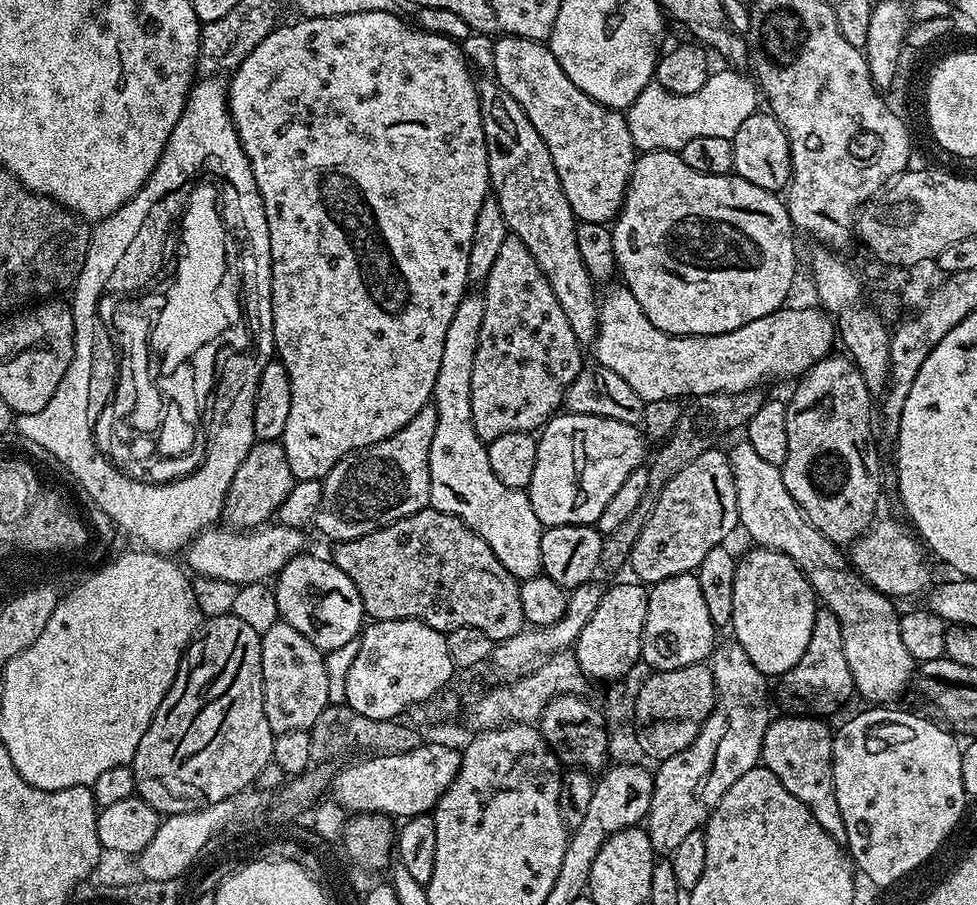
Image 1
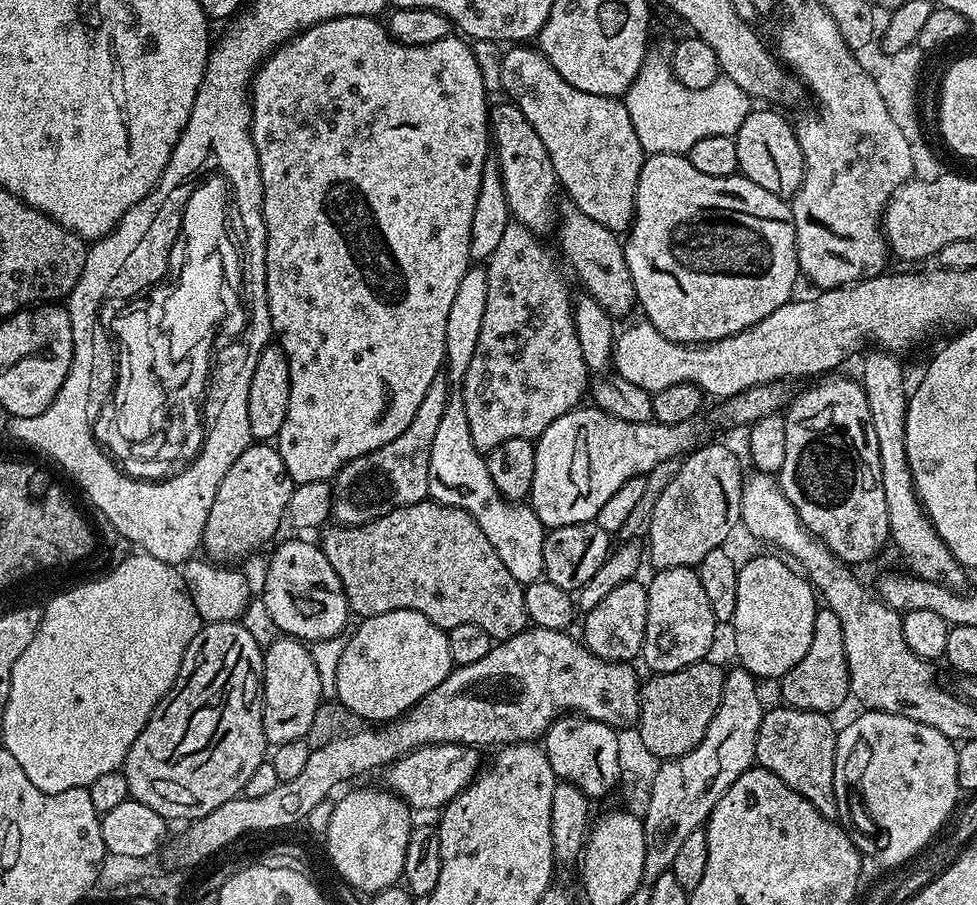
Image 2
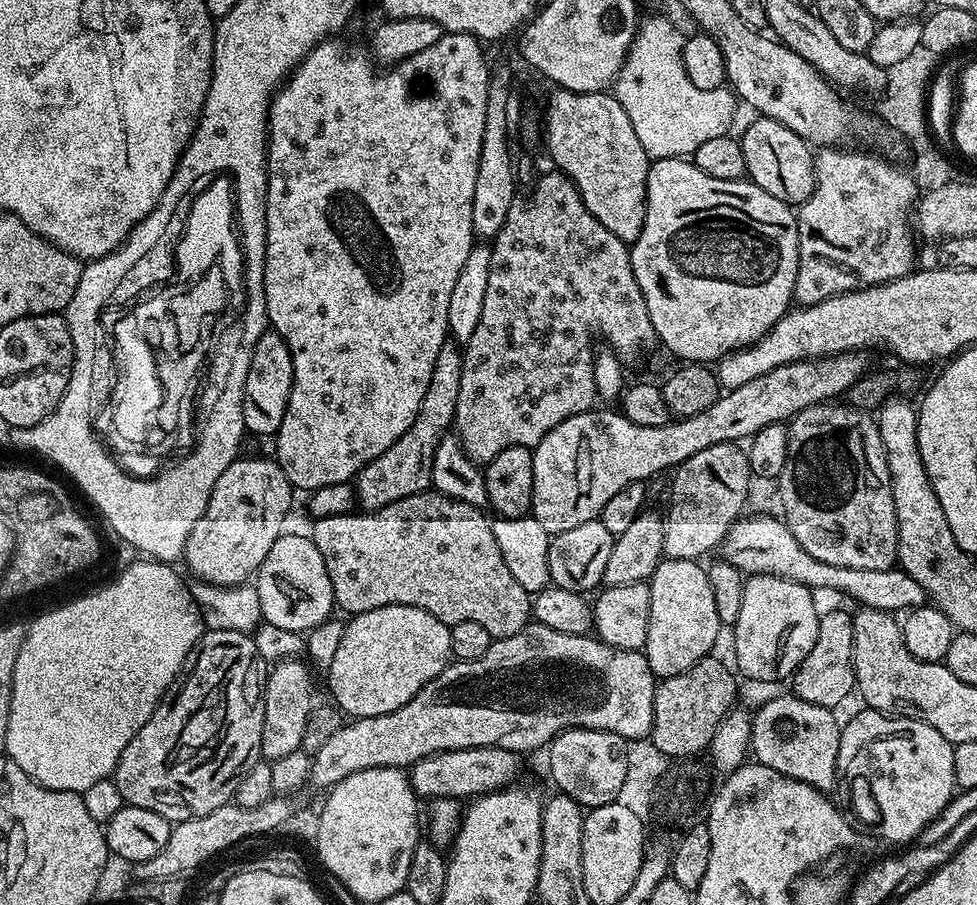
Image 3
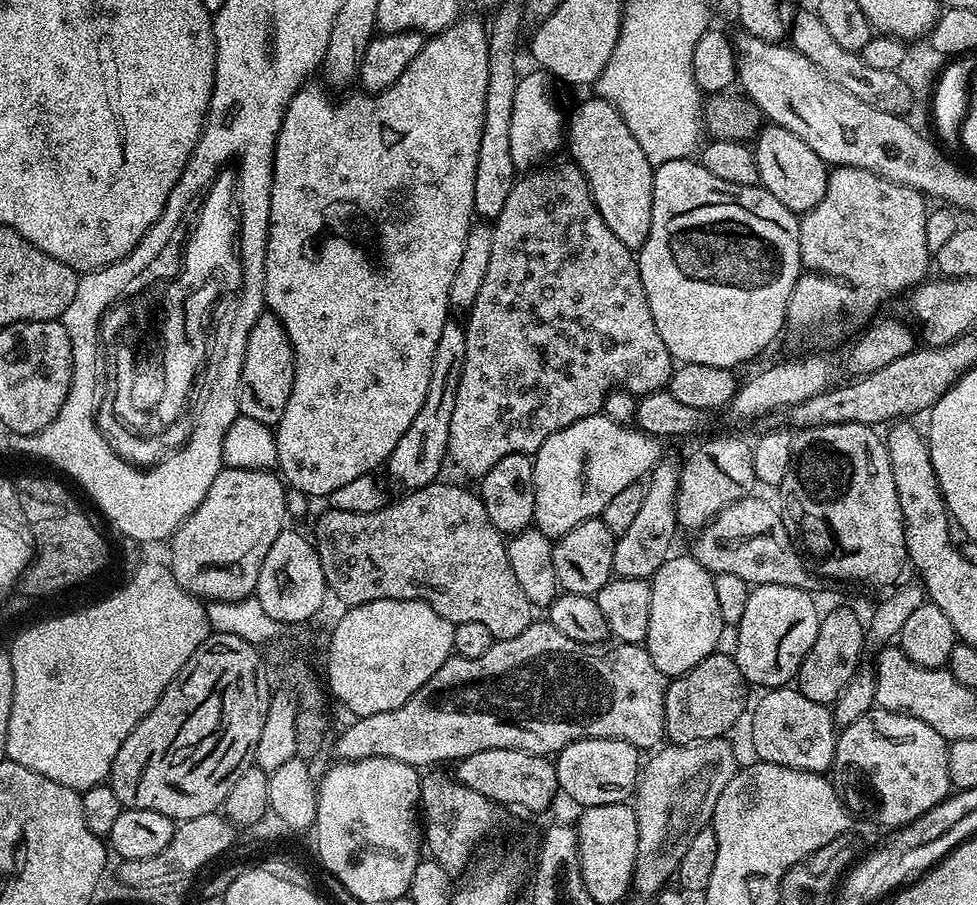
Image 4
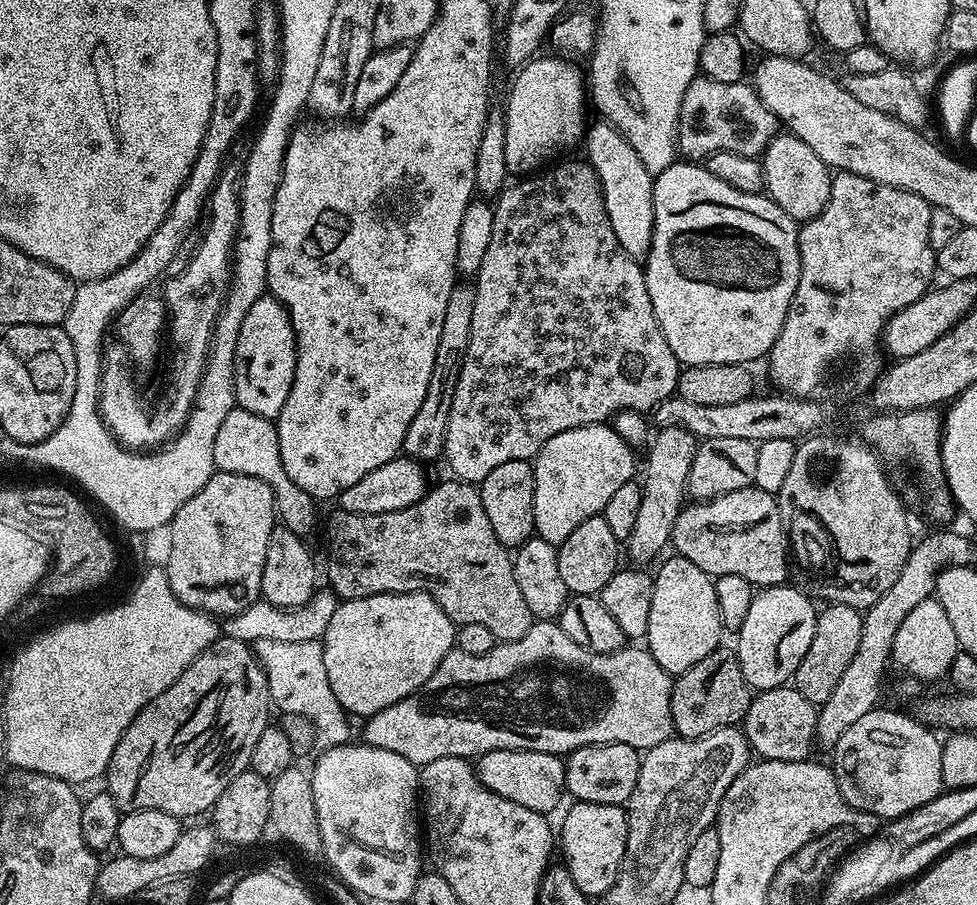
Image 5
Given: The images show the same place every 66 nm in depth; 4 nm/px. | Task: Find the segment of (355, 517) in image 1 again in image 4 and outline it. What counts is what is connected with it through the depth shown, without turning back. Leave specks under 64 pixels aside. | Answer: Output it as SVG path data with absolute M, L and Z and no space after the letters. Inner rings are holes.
M449 318L445 322L445 324L442 326L442 335L438 338L438 350L434 350L434 362L432 363L432 369L430 370L430 386L426 390L426 402L422 402L422 410L418 410L418 414L414 418L414 422L410 422L410 430L406 430L406 434L402 434L402 438L398 438L398 446L394 446L394 450L390 454L390 458L388 459L388 461L386 461L386 469L388 468L389 478L392 479L394 483L401 484L401 486L402 486L401 489L411 490L414 488L421 488L422 486L426 486L427 484L433 483L433 481L435 481L437 479L437 477L439 477L436 475L439 474L440 467L443 466L444 460L445 460L445 464L446 464L446 457L448 456L448 439L450 438L450 417L452 417L452 415L454 415L454 402L458 399L458 382L462 382L462 366L466 362L466 334L464 333L464 329L465 329L465 325L463 323L461 323L461 321L459 324L459 322L456 321L456 318Z

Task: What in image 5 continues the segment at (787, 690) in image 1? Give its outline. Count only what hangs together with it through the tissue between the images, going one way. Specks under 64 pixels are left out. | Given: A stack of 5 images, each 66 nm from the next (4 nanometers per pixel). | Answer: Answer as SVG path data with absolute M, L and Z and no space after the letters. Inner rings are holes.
M828 604L821 607L816 614L814 639L810 642L810 650L806 650L806 658L798 662L798 670L794 677L794 686L802 694L802 698L817 706L824 704L826 698L834 694L834 686L838 686L846 666L850 666L861 639L861 609L851 608L845 604Z

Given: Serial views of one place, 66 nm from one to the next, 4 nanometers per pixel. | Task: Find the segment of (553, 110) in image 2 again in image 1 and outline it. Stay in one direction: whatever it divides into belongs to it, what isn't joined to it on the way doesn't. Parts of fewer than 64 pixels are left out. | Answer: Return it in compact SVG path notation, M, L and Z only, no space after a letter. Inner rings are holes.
M501 35L492 48L492 68L496 71L494 80L508 91L525 111L527 118L534 124L534 129L546 142L553 158L554 169L561 180L566 201L573 208L577 221L586 224L611 225L620 214L624 205L624 195L628 189L628 179L632 167L636 164L638 150L630 138L628 117L623 111L602 106L594 98L582 94L570 78L558 66L558 58L548 49L547 43L538 40L527 40L521 36Z

